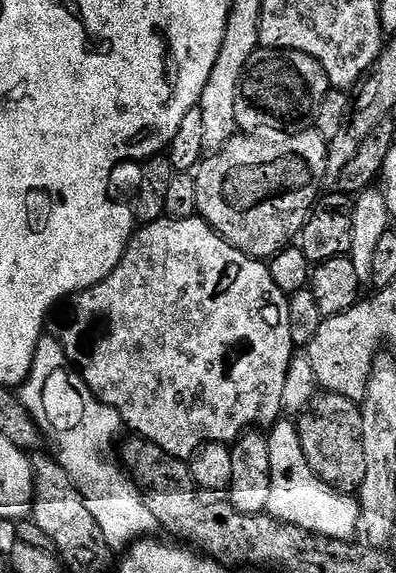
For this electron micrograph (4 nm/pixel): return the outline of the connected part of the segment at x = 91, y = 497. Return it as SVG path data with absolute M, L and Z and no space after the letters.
M51 335L40 338L32 374L19 386L18 396L32 412L32 418L41 430L47 436L48 433L52 436L60 465L72 476L78 491L86 499L86 505L93 512L98 527L102 527L102 535L106 535L106 543L113 551L120 551L137 536L135 533L143 521L155 526L157 519L150 512L145 494L130 476L129 470L123 464L115 465L112 462L112 444L122 430L120 412L101 401L84 382L84 378L71 368L68 370L60 365L52 365L52 352L55 349L58 349L57 338L56 341Z

